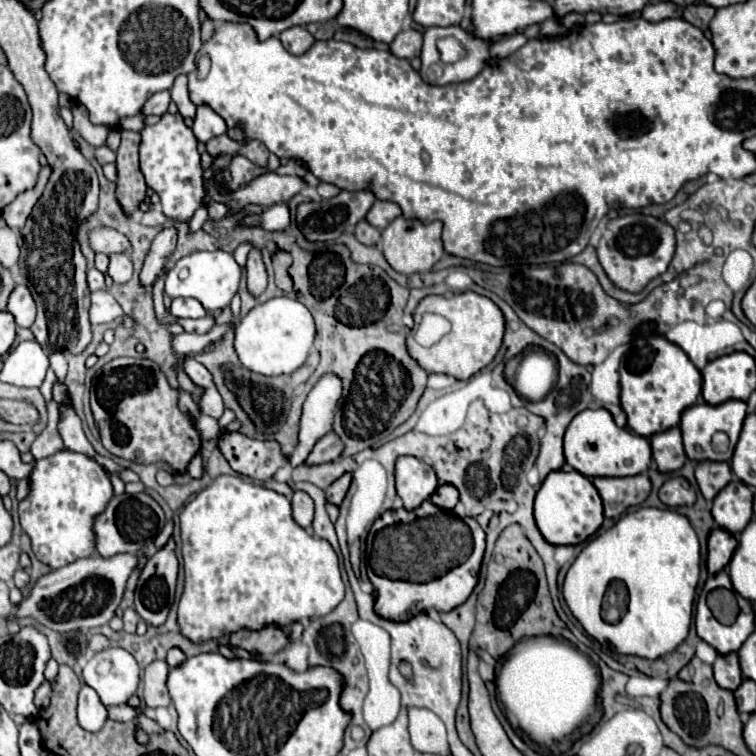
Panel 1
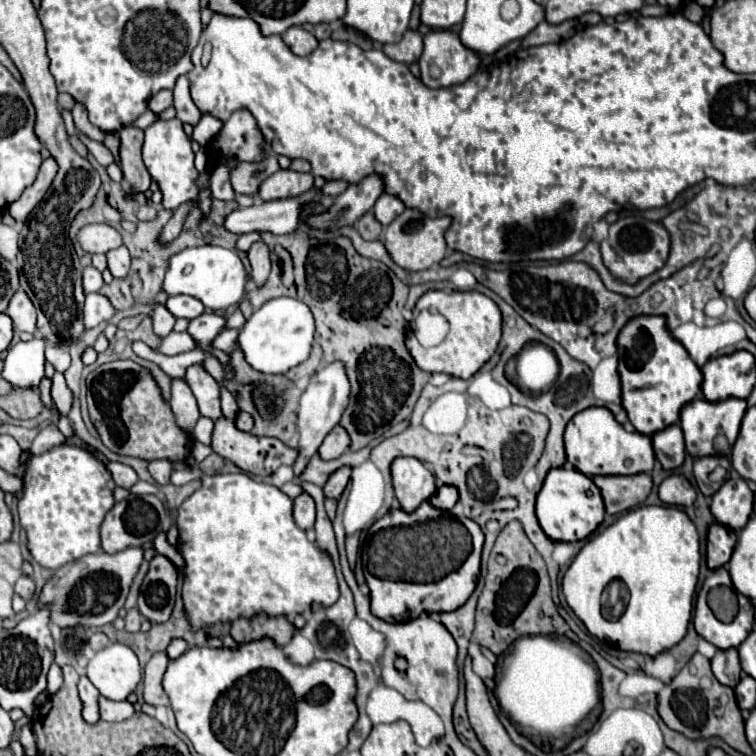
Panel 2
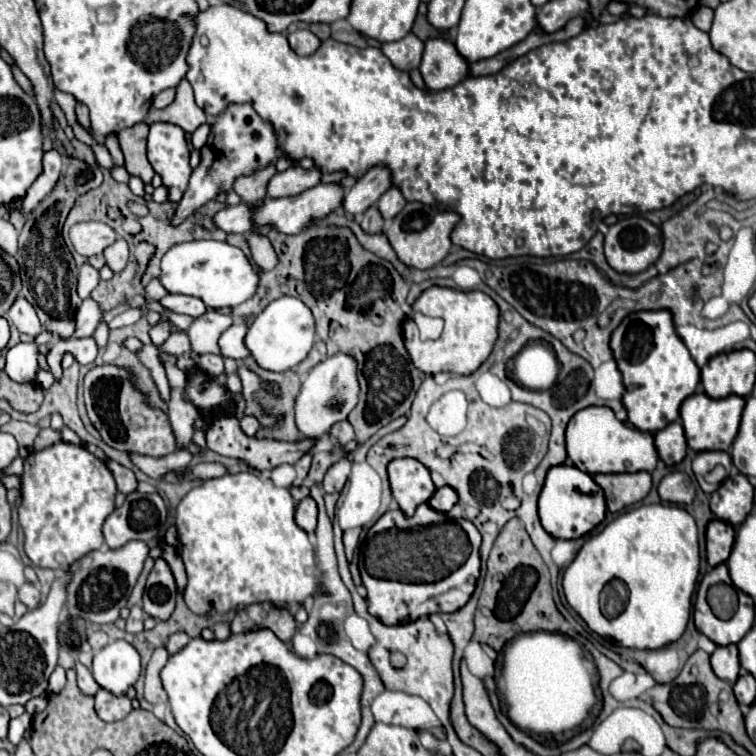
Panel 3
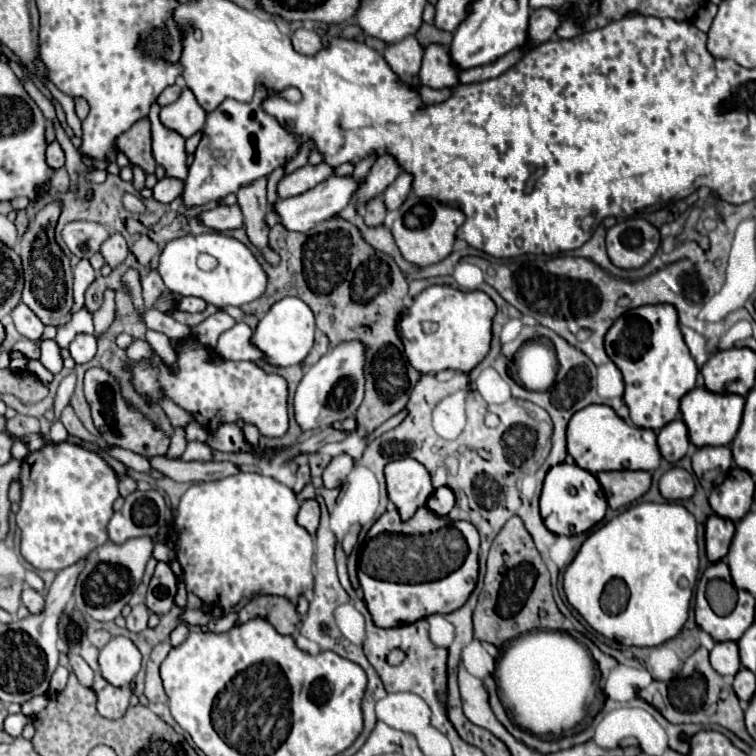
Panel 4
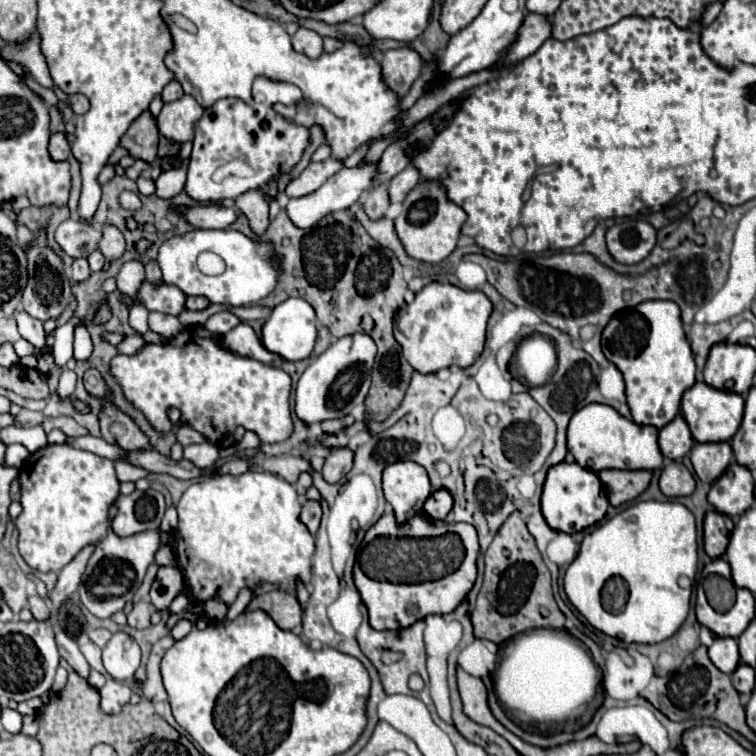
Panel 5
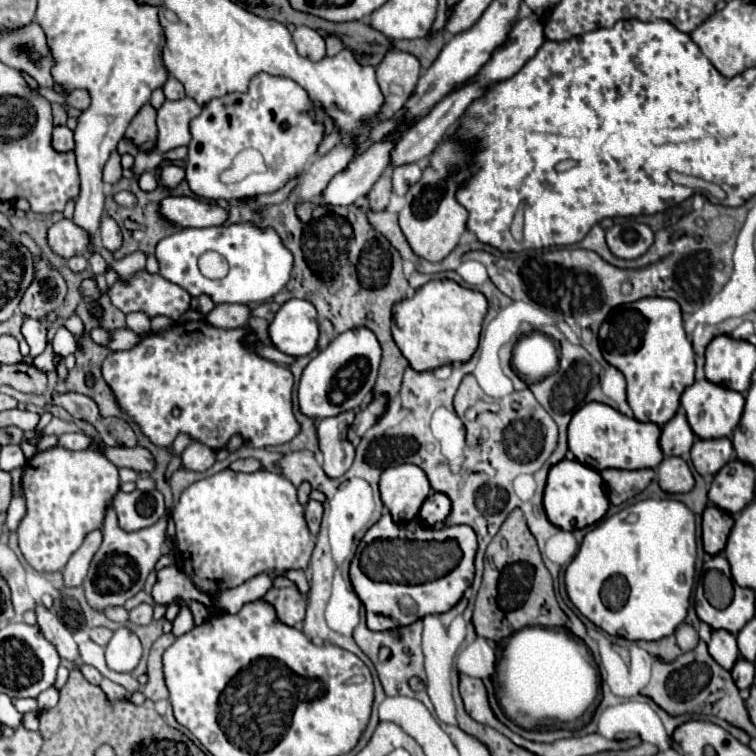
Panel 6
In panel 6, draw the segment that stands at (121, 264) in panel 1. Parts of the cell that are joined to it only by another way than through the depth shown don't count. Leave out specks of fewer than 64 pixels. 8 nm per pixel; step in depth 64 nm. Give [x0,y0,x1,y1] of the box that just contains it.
[100,216,122,252]

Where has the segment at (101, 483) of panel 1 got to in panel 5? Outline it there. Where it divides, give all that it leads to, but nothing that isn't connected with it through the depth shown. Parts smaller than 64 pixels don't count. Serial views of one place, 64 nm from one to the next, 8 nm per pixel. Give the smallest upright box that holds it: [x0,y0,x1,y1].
[14,444,118,572]

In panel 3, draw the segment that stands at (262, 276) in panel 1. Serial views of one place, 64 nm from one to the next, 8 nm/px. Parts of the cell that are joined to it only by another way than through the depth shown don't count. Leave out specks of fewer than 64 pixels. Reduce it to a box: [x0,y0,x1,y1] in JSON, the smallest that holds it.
[248,232,278,272]

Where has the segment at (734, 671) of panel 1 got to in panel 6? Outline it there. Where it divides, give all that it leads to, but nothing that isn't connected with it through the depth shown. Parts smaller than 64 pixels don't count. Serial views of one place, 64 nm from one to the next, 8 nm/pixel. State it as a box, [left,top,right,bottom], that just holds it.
[708,630,738,670]

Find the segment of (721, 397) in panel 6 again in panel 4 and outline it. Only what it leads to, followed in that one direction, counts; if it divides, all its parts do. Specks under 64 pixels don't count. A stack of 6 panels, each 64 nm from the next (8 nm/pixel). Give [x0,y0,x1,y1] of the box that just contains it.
[680,388,744,446]

